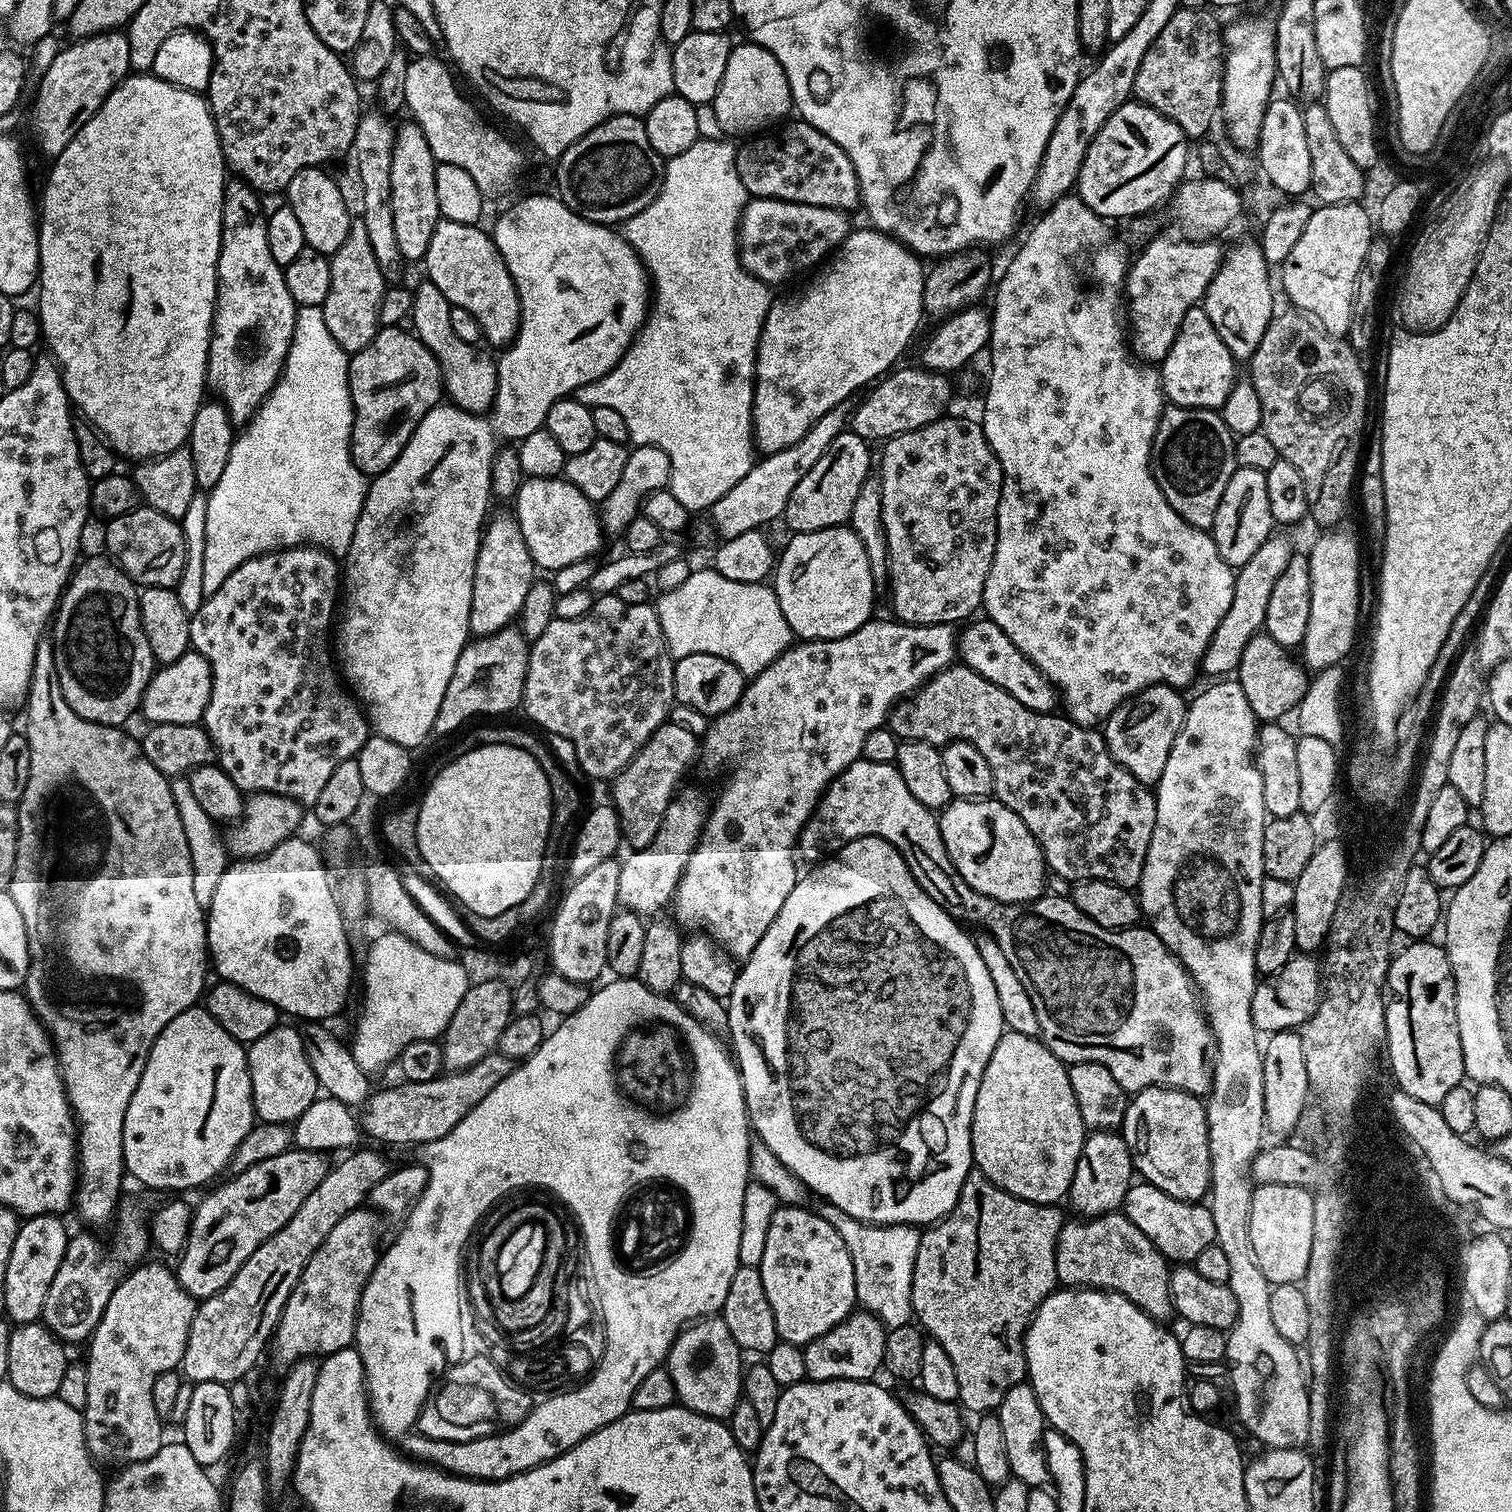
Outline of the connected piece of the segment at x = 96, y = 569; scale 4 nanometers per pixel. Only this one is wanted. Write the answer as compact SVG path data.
M101 554L83 560L75 565L50 624L58 682L62 686L66 702L70 702L70 706L82 718L99 724L124 726L131 718L132 711L135 713L139 709L140 699L144 697L148 680L154 671L150 642L146 642L146 634L140 621L138 588L116 565L116 561L107 555Z

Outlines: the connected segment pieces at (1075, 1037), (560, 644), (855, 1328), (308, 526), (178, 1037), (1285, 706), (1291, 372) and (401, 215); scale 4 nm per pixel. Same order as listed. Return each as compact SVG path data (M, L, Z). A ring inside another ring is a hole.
M861 758L855 760L845 772L838 774L838 778L834 778L828 783L828 788L824 791L824 795L820 797L820 802L817 804L815 812L804 823L804 829L800 831L798 852L801 857L804 855L806 859L812 860L808 862L816 862L821 858L831 857L839 852L840 849L846 847L852 840L866 838L867 836L877 836L883 840L889 840L904 855L906 866L910 870L910 874L918 882L920 889L926 894L930 894L930 898L934 898L934 902L941 904L957 922L969 920L972 924L981 924L984 927L981 929L986 930L987 935L996 939L998 946L1002 946L1002 954L1006 954L1006 959L1010 961L1010 966L1014 966L1014 974L1018 974L1018 982L1022 982L1022 986L1026 986L1026 994L1030 994L1030 1002L1034 1002L1034 1014L1038 1014L1044 1045L1059 1060L1063 1060L1065 1065L1071 1066L1078 1062L1098 1062L1102 1066L1106 1066L1106 1070L1110 1070L1110 1074L1114 1074L1114 1079L1118 1082L1118 1086L1122 1086L1122 1090L1129 1094L1135 1094L1147 1088L1180 1088L1183 1092L1190 1093L1191 1096L1204 1098L1212 1091L1214 1057L1216 1055L1216 1038L1212 1035L1212 1027L1208 1025L1205 1013L1202 1011L1202 1004L1192 983L1192 977L1188 975L1188 972L1180 964L1179 958L1164 945L1162 938L1158 938L1158 934L1153 932L1151 927L1133 926L1119 930L1103 928L1098 926L1098 922L1086 918L1086 914L1079 912L1067 895L1051 896L1051 894L1045 894L1039 900L1031 900L1029 904L1022 904L1019 907L1014 904L1001 904L999 900L992 900L989 896L984 896L968 885L962 878L962 874L956 872L956 865L948 857L948 851L942 842L940 821L937 813L931 808L922 806L922 802L918 802L918 798L914 798L914 794L910 794L909 788L906 787L906 782L902 782L902 774L896 769L895 763L883 764L882 762L870 762Z
M604 594L593 603L588 612L580 617L555 619L542 630L542 634L534 641L531 641L528 654L528 669L526 670L526 682L524 683L524 699L522 709L537 724L537 729L545 728L548 732L553 732L556 736L561 736L564 740L569 740L573 744L572 752L576 755L576 760L580 763L580 768L592 780L611 781L614 777L636 757L638 750L650 742L654 730L658 726L669 723L668 716L676 704L676 691L674 690L674 657L668 649L666 638L662 634L660 619L655 607L651 603L631 605L624 602L619 594Z
M865 1310L853 1312L817 1340L803 1345L806 1377L810 1380L872 1380L884 1362L884 1324Z
M299 306L296 310L294 334L290 342L288 357L284 363L284 370L280 380L270 390L270 394L260 403L260 409L253 414L252 419L239 429L238 435L230 446L230 459L226 461L226 471L222 478L218 478L218 486L214 486L207 493L208 505L206 506L206 554L202 554L202 590L205 597L214 594L230 574L247 560L256 556L264 556L268 552L279 552L281 548L299 548L311 546L322 548L331 552L337 558L347 557L348 547L354 538L354 526L358 526L360 511L364 500L368 497L369 481L363 472L354 466L352 461L352 395L348 389L348 362L350 356L338 342L334 342L334 334L326 330L326 318L322 306Z
M203 1007L188 1008L174 1022L158 1034L154 1046L148 1055L146 1066L142 1070L142 1078L138 1078L138 1090L134 1090L134 1098L130 1098L130 1106L126 1106L126 1122L124 1123L124 1166L129 1177L132 1176L140 1184L148 1188L169 1188L169 1193L180 1194L183 1188L200 1188L203 1184L211 1185L217 1179L223 1168L227 1169L232 1162L232 1156L238 1150L242 1138L254 1127L254 1113L252 1110L252 1083L248 1073L248 1054L245 1045L235 1040Z
M1257 634L1250 638L1250 642L1246 642L1246 650L1242 650L1240 659L1238 679L1257 721L1283 721L1283 716L1287 712L1289 715L1306 694L1309 673L1305 665L1297 657L1296 661L1292 656L1295 655L1289 649L1278 646L1278 642L1274 642L1274 638L1266 634Z
M1291 306L1285 307L1285 312L1277 311L1272 317L1272 321L1266 326L1266 334L1262 334L1262 342L1258 342L1258 350L1254 350L1250 367L1252 367L1252 376L1250 383L1254 386L1254 390L1258 394L1258 402L1262 406L1262 418L1260 419L1260 428L1266 434L1266 438L1270 438L1270 442L1274 442L1274 450L1277 457L1286 462L1290 462L1290 466L1294 466L1294 470L1298 470L1298 475L1302 477L1302 486L1305 488L1307 515L1314 523L1320 524L1322 528L1332 528L1340 523L1345 514L1346 508L1350 502L1350 494L1352 492L1352 483L1356 480L1356 467L1360 464L1360 443L1364 440L1364 419L1368 416L1368 380L1364 377L1364 368L1360 365L1362 360L1361 353L1357 352L1347 339L1331 336L1329 332L1324 331L1319 323L1306 312Z
M415 122L399 125L396 128L394 154L390 158L390 190L392 191L392 213L394 214L394 235L398 238L398 250L402 250L405 262L423 261L426 250L430 246L430 238L434 238L434 226L440 221L440 207L438 206L438 190L434 186L437 160L430 150L430 142L426 142L426 134Z

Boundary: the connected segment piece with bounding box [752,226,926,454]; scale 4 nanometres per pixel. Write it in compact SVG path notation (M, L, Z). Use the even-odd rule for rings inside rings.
M871 226L863 227L857 232L856 229L849 231L848 237L842 241L831 257L832 265L829 266L828 272L822 273L813 284L806 285L801 292L792 292L789 296L782 297L781 300L780 297L773 299L770 310L766 314L756 351L756 379L752 386L752 432L755 447L759 451L761 448L761 453L786 450L786 446L798 442L802 438L802 434L806 434L806 430L810 430L810 426L814 426L814 422L818 422L818 418L822 418L822 414L826 414L826 410L838 407L839 404L845 403L849 399L847 396L854 395L856 391L859 393L861 390L867 389L873 382L879 381L897 363L895 360L907 350L908 343L911 342L912 335L915 334L916 327L920 324L920 316L925 315L924 277L926 268L925 265L920 265L923 264L921 257L910 251L905 244L901 244L893 236L877 232Z

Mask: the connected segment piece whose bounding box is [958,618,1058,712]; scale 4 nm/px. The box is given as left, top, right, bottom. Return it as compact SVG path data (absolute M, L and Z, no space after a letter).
M975 620L965 623L964 632L962 628L958 636L958 656L964 667L986 678L986 682L994 682L994 686L1006 690L1006 694L1018 698L1022 706L1035 712L1052 712L1055 704L1058 704L1058 693L1042 670L1038 670L1038 666L1034 666L1034 662L1030 662L1030 658L1026 658L1026 654L1022 654L1022 650L1018 650L1010 638L1006 638L993 620Z

